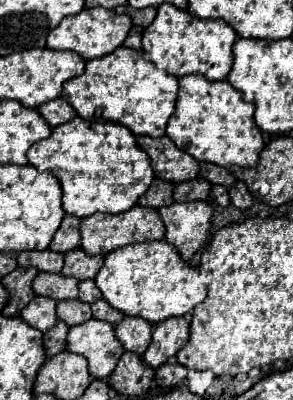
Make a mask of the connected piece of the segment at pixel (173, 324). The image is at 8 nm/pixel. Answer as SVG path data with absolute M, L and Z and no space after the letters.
M170 318L168 322L158 322L152 332L152 342L144 352L142 360L150 368L158 368L168 362L176 352L188 342L190 324L184 318Z

